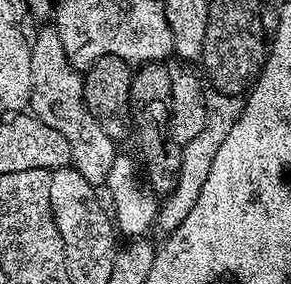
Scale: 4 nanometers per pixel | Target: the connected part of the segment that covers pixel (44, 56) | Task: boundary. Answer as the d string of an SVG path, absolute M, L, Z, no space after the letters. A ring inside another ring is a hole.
M48 25L45 31L36 35L36 40L31 40L30 46L30 89L32 97L30 100L31 114L41 119L50 129L58 129L62 137L66 137L70 145L72 163L76 171L86 177L94 185L104 185L108 182L108 174L111 166L118 156L117 140L112 139L98 125L98 121L86 109L84 100L84 77L81 72L70 65L66 57L66 51L62 49L62 37L58 37L55 26Z

